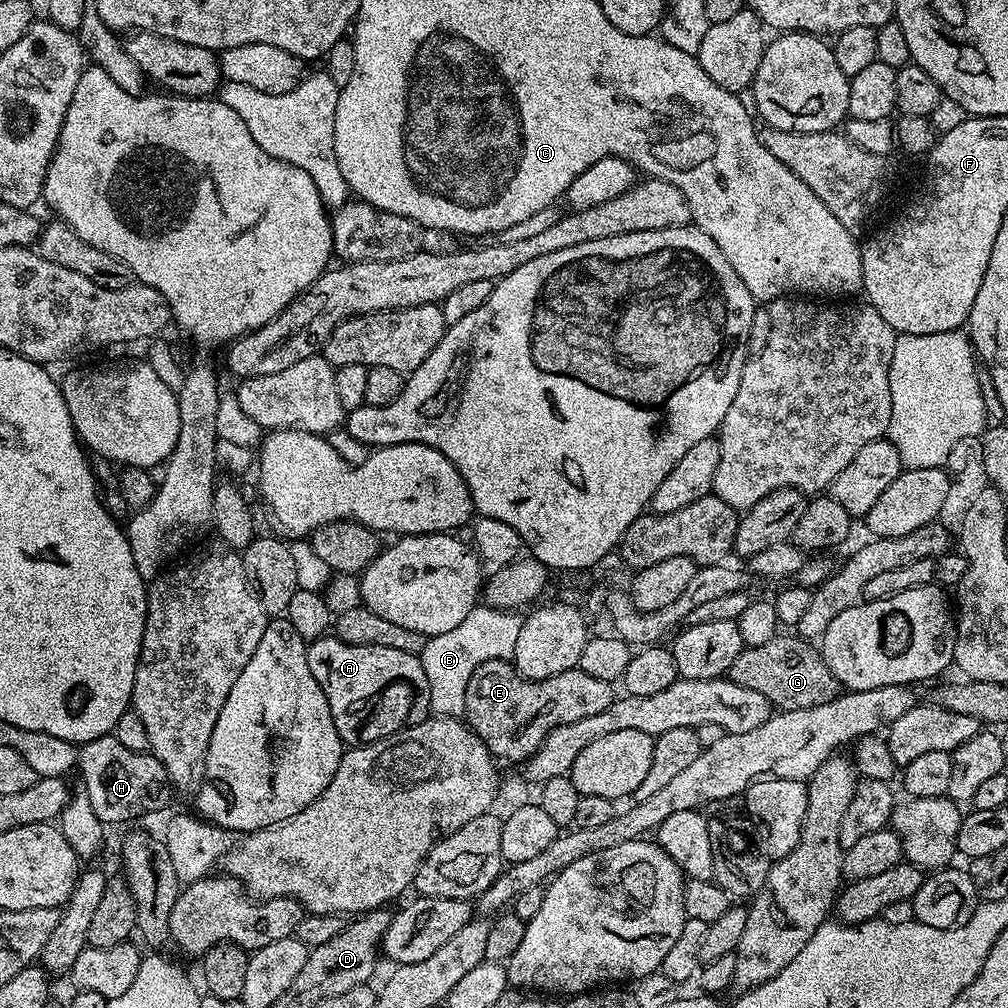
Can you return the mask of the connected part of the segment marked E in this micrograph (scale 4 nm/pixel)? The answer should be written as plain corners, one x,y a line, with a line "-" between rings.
491,660
482,662
482,666
474,670
470,684
466,686
463,719
497,761
523,762
536,753
538,746
542,746
550,730
606,710
614,699
612,688
609,681
594,678
579,666
554,678
528,680
515,664
506,660

